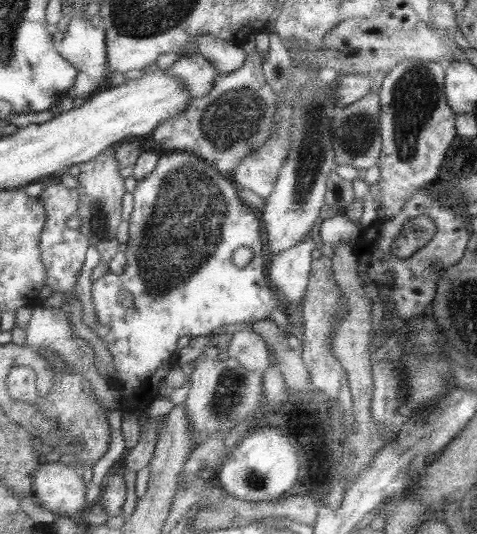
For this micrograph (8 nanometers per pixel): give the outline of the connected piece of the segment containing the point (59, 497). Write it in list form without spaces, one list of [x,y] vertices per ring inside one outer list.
[[[42,463],[34,474],[34,499],[57,515],[72,516],[86,506],[86,482],[73,464]]]

